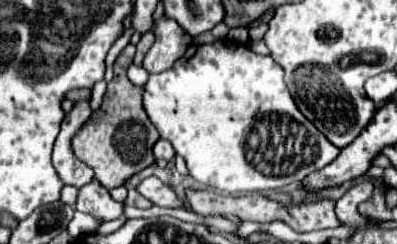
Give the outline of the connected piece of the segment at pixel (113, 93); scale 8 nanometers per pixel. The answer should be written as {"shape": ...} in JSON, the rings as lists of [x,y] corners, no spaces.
{"shape":[[[127,44],[119,58],[115,60],[115,76],[107,86],[99,110],[91,114],[91,118],[81,126],[81,130],[71,140],[75,156],[93,170],[95,180],[107,190],[123,186],[127,178],[155,162],[153,146],[159,140],[159,132],[157,128],[153,128],[151,120],[147,118],[141,106],[143,88],[137,88],[127,80],[127,66],[133,62],[133,54],[135,46]]]}

